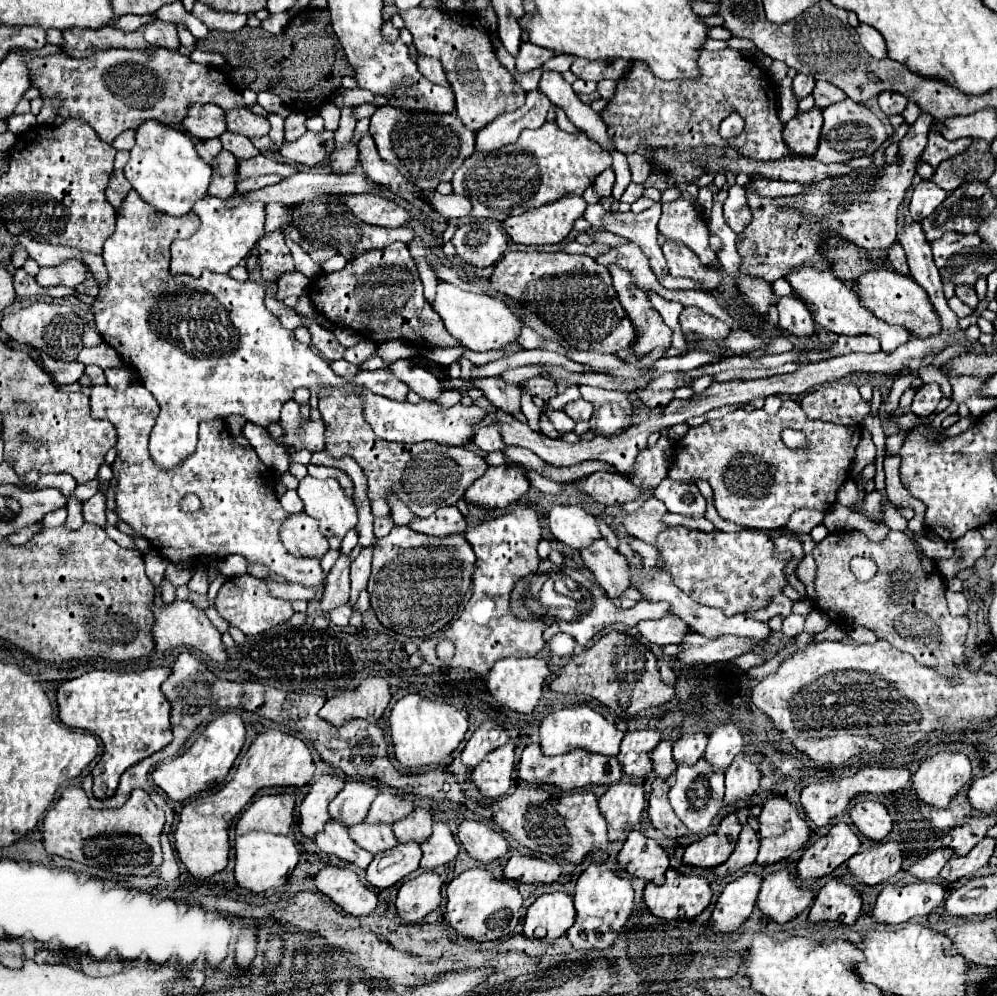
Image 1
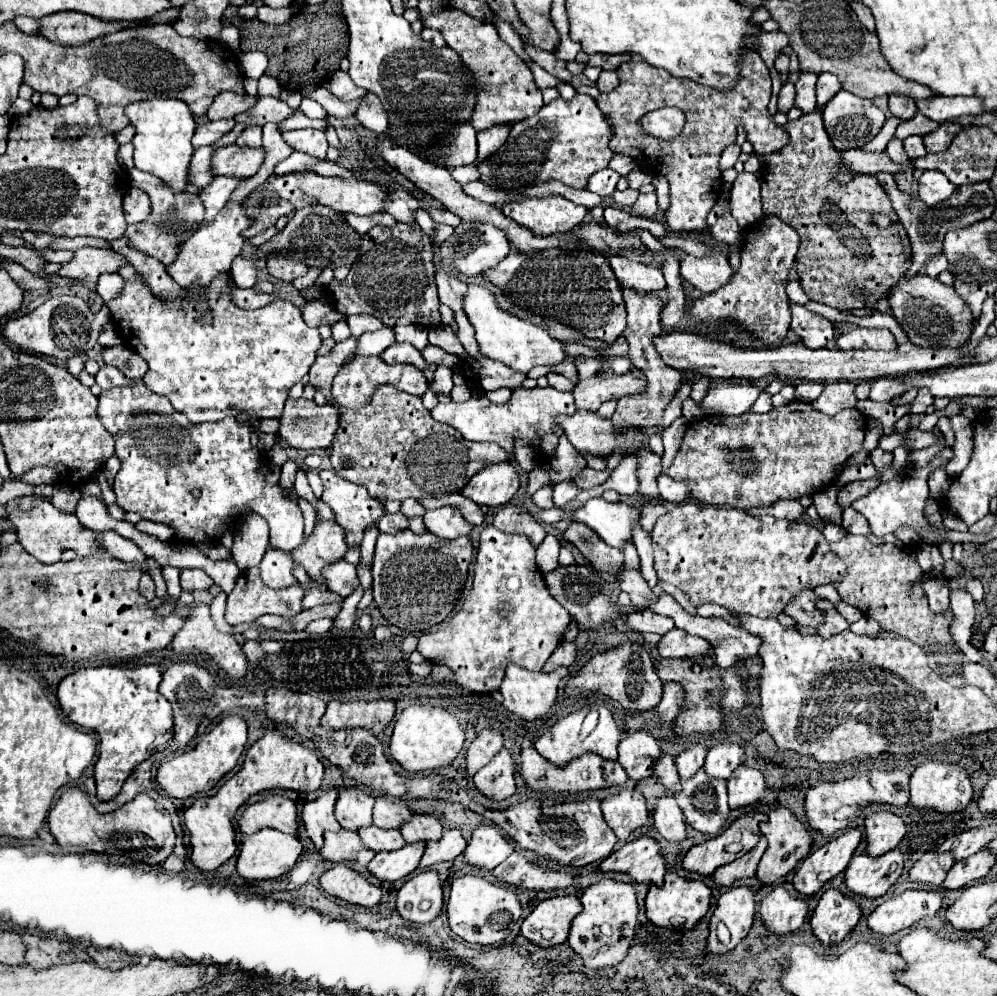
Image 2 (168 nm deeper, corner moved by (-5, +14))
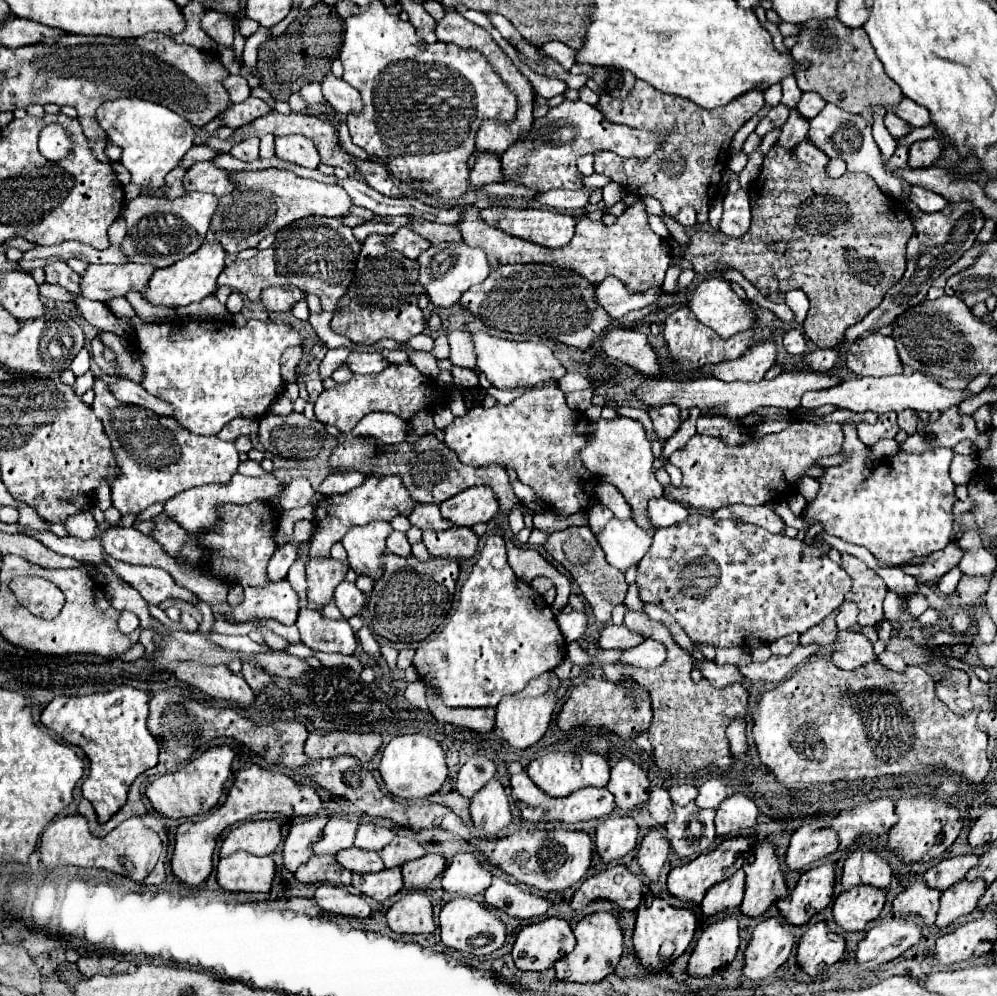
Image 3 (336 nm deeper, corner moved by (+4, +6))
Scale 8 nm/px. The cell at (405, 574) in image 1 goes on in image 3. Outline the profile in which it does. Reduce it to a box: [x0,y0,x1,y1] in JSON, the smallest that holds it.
[367,552,459,644]

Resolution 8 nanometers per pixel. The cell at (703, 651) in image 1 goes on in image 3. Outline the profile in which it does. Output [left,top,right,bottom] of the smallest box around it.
[621,640,667,670]

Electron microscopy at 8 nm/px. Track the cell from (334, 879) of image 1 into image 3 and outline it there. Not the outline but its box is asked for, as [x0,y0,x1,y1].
[315,884,371,918]

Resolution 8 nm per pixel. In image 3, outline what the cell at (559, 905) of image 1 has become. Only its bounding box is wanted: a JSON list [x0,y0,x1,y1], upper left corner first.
[513,918,575,970]

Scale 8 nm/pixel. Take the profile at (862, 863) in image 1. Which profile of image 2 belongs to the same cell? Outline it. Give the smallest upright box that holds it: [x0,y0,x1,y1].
[844,850,904,900]

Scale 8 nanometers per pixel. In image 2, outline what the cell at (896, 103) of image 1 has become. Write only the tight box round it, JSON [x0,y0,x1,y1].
[888,96,916,120]

